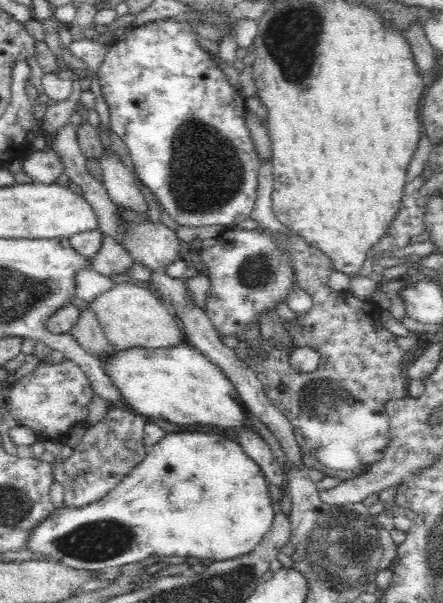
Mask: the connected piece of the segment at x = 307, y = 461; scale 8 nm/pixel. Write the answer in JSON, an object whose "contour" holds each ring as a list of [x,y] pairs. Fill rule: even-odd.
{"contour":[[[296,232],[293,235],[279,234],[279,239],[277,244],[293,256],[295,282],[312,297],[314,303],[313,310],[298,314],[299,326],[292,326],[286,322],[285,325],[294,337],[294,347],[310,347],[319,352],[319,365],[313,371],[303,373],[291,368],[288,357],[287,361],[279,361],[277,369],[271,369],[271,345],[261,336],[256,340],[241,341],[235,352],[257,374],[269,402],[292,424],[294,435],[300,441],[301,459],[305,469],[315,468],[323,476],[340,478],[363,473],[368,469],[368,465],[381,461],[390,448],[391,435],[385,403],[391,399],[401,399],[408,394],[405,385],[408,385],[409,378],[401,366],[405,351],[397,346],[396,335],[381,324],[380,315],[383,309],[377,303],[365,300],[357,307],[351,307],[343,299],[345,291],[336,292],[331,289],[329,277],[334,267],[330,258],[311,247]],[[251,351],[262,353],[264,358],[255,360]],[[280,383],[287,384],[286,393],[277,392]],[[376,439],[381,441],[381,447],[378,449]]]}

